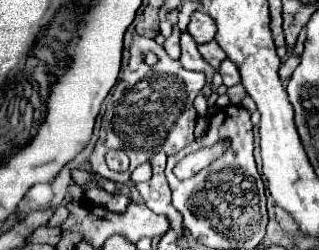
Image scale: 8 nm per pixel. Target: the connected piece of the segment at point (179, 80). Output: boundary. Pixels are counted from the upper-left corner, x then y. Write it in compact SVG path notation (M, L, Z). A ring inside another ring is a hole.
M135 37L129 53L129 65L107 99L109 103L105 117L101 119L99 141L91 153L93 173L115 183L129 183L133 169L141 163L149 163L155 153L163 151L165 155L175 155L195 139L193 127L197 121L197 111L193 107L193 99L205 85L203 73L183 69L181 61L173 61L165 53L163 45L157 45L153 39ZM147 53L157 55L155 65L145 63ZM109 149L123 149L129 155L131 165L127 171L111 171L107 167L105 153Z

